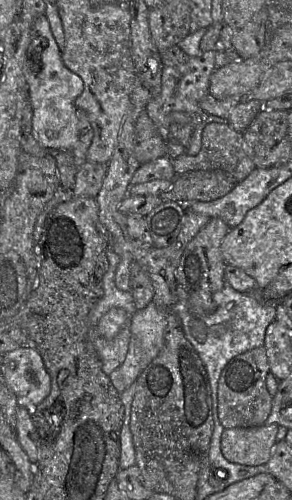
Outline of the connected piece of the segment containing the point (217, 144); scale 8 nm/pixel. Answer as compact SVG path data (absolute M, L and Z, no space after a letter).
M209 123L204 127L202 146L197 155L182 154L172 160L176 176L197 170L221 169L229 172L241 182L256 169L253 161L247 155L243 141L243 133L235 131L228 123Z

